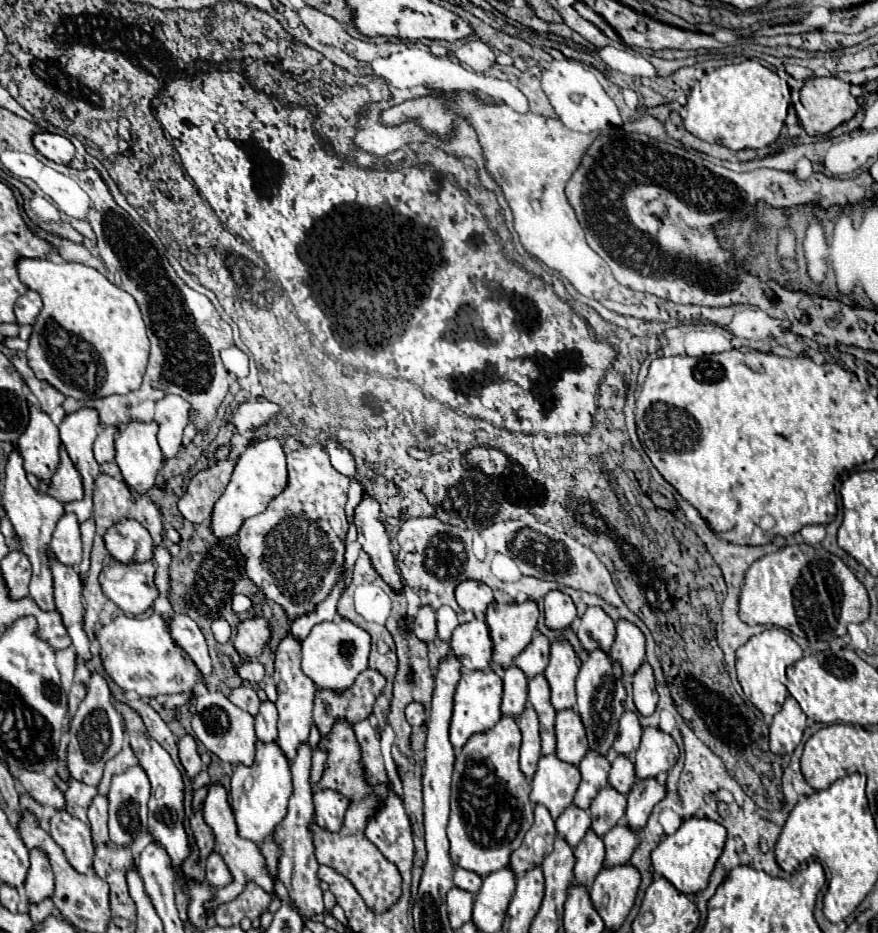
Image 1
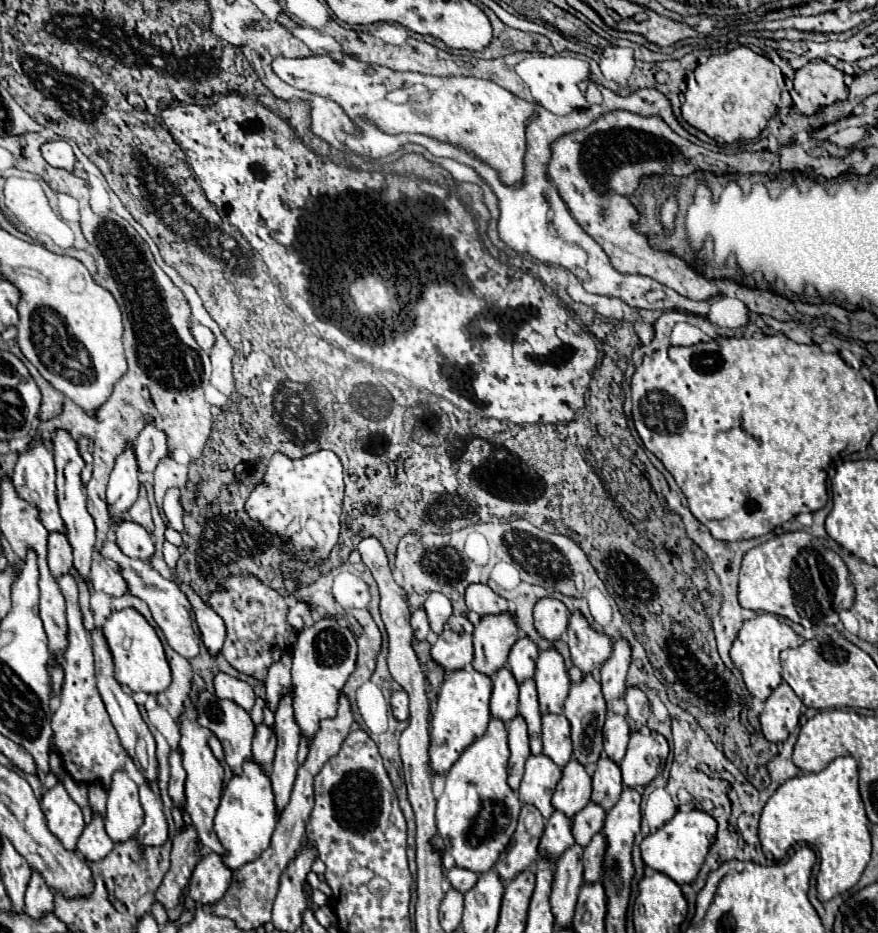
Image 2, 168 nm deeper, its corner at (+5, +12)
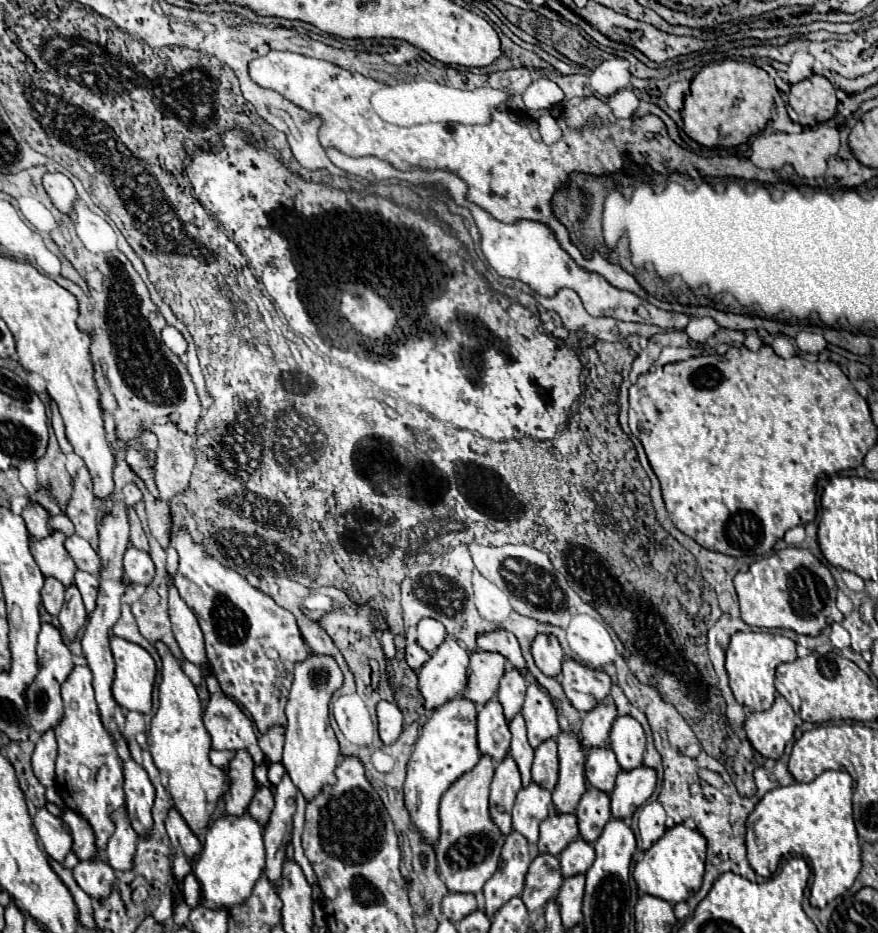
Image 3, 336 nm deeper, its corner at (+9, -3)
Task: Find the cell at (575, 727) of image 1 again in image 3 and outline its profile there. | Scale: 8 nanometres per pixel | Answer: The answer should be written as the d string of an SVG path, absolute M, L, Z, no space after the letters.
M553 738L541 742L535 748L535 760L533 760L533 780L547 790L553 790L559 778L559 756L557 756L557 744Z

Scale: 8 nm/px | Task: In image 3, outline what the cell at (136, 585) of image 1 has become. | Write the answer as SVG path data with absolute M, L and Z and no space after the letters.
M75 572L75 584L83 596L83 604L87 608L87 612L91 614L95 610L95 602L97 602L97 594L99 594L99 576L91 576L89 572Z

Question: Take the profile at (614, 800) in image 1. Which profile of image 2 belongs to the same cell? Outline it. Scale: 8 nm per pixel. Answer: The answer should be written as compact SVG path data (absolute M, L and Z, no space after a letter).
M589 803L581 813L573 817L571 833L575 843L585 847L593 839L593 835L603 829L603 821L605 821L605 809L601 809L595 803Z

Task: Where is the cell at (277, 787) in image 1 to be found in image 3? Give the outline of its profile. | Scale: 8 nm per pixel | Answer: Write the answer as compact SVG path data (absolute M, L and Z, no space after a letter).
M245 810L241 816L225 814L213 822L205 834L203 854L195 866L195 878L201 884L201 900L209 908L231 908L243 904L265 868L265 846L261 824Z

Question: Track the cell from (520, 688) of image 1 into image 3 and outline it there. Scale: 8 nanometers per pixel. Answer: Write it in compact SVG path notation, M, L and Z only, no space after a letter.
M497 698L489 700L477 716L477 742L481 754L493 756L495 762L501 762L509 752L511 744L509 720L505 718L503 706L499 704Z

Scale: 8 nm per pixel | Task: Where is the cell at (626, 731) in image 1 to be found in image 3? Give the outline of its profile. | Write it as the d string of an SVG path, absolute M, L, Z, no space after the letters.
M609 746L591 748L591 754L587 758L587 768L585 768L585 776L591 786L603 792L611 792L615 788L615 776L619 770L621 768L615 758L615 752Z

